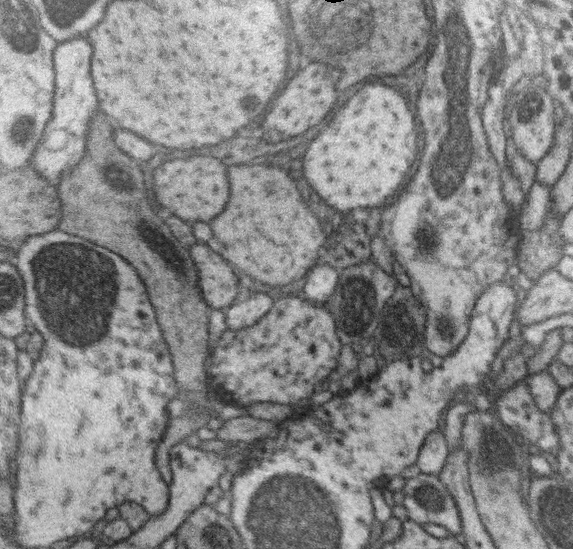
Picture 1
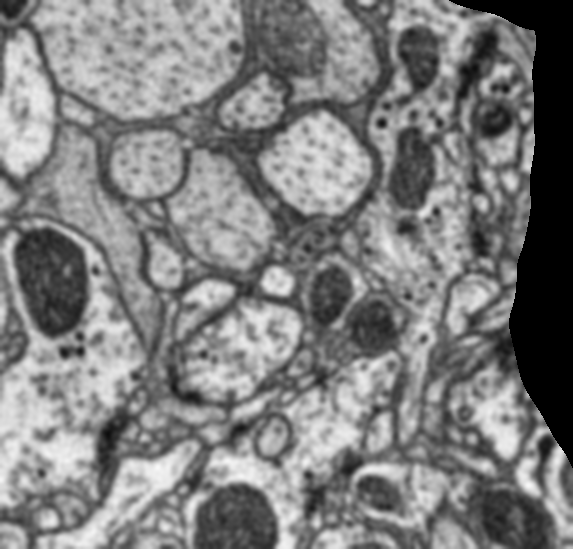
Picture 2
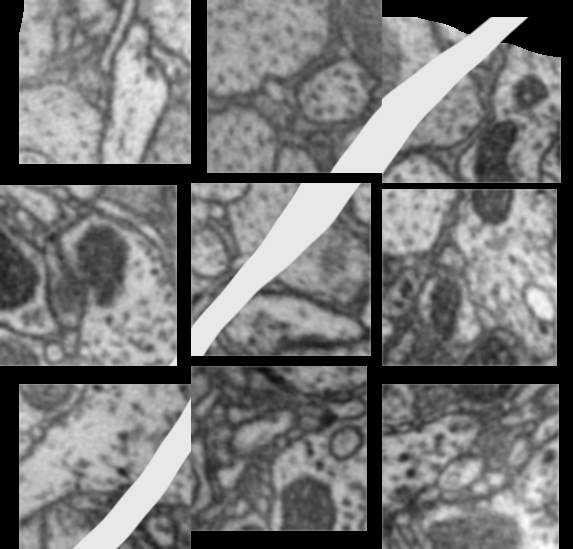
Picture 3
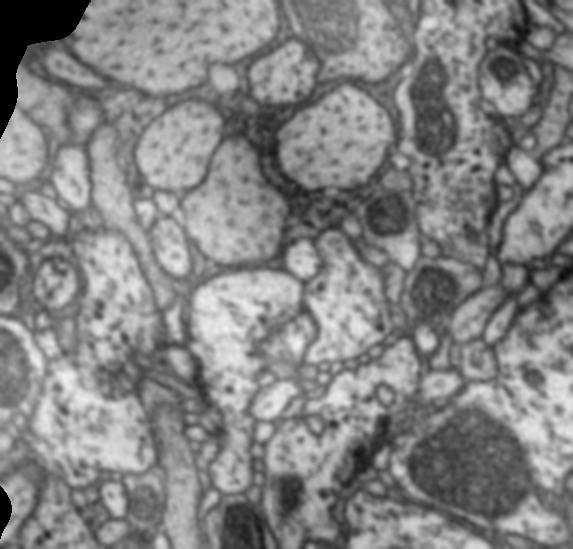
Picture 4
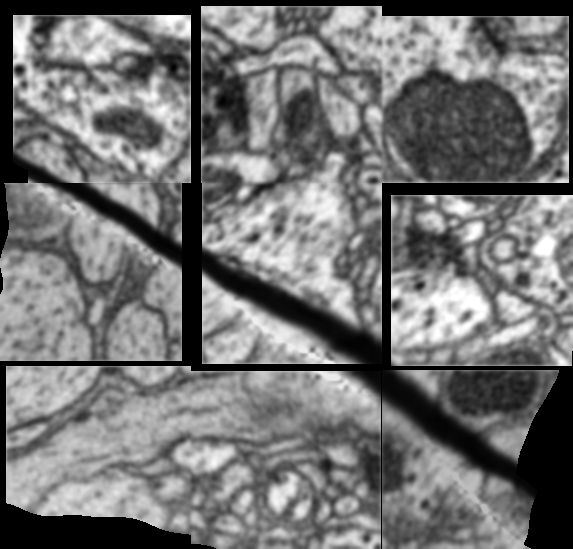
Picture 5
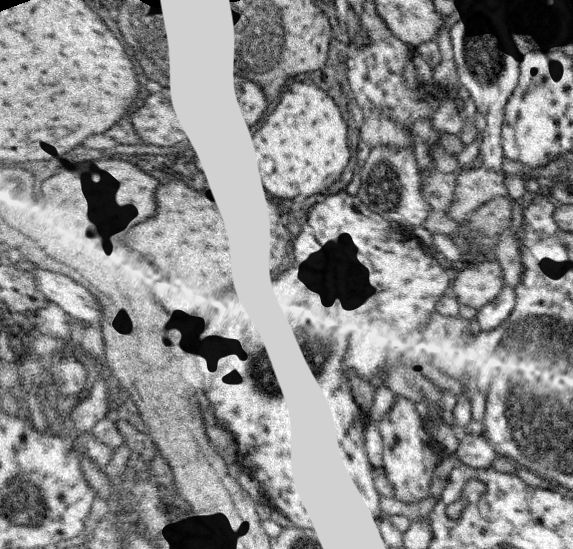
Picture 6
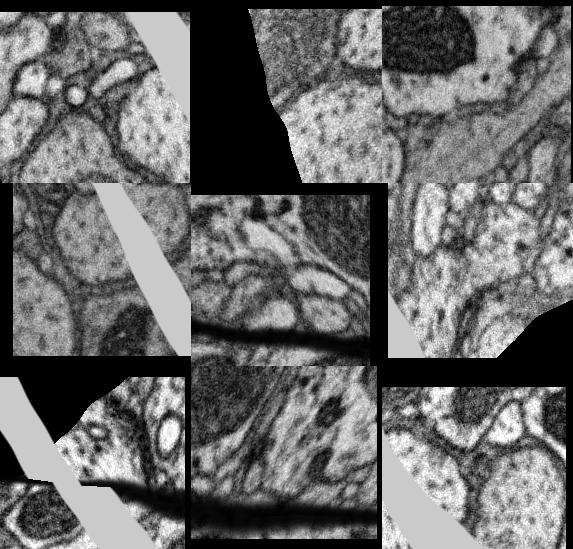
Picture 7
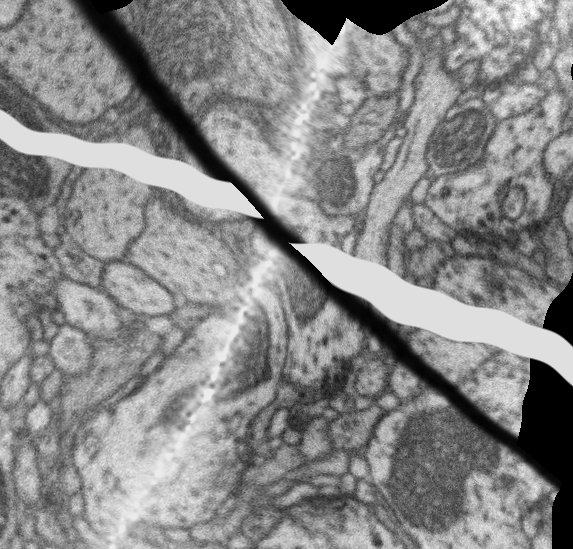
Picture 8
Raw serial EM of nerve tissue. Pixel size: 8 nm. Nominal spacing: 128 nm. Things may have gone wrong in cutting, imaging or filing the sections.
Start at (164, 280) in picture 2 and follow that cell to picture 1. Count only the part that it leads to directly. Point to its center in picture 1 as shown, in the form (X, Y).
(220, 284)

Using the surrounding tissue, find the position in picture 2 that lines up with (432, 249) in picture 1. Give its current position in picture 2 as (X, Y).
(406, 257)

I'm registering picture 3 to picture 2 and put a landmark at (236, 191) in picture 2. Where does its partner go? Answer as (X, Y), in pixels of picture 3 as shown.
(338, 226)

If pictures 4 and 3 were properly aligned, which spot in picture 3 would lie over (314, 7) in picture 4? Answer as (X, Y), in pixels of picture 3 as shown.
(365, 24)

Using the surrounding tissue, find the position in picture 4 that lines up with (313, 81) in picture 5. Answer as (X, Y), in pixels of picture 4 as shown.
(478, 293)

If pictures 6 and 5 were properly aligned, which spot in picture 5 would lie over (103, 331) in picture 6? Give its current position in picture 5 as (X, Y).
(258, 441)

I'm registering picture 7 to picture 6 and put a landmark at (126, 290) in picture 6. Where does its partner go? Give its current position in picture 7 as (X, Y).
(404, 192)

